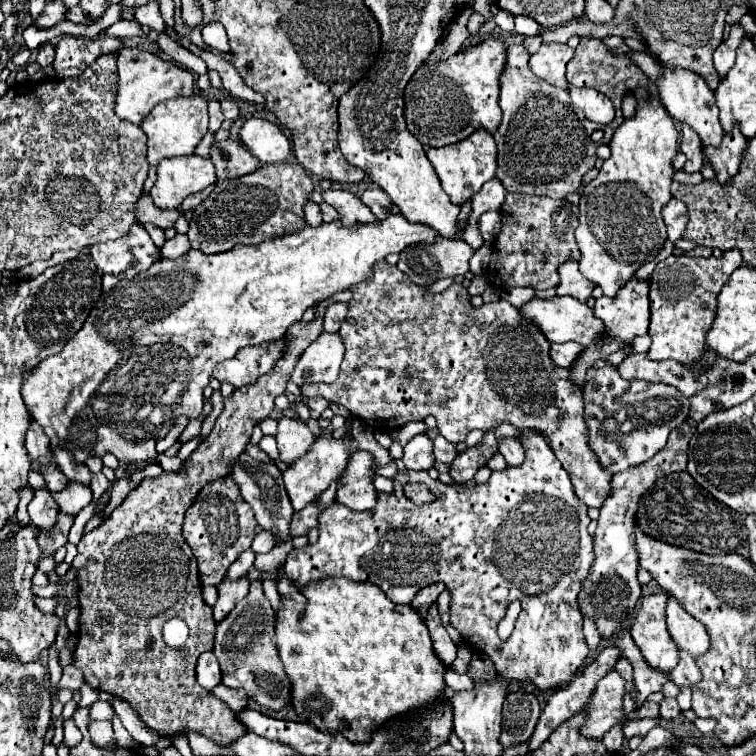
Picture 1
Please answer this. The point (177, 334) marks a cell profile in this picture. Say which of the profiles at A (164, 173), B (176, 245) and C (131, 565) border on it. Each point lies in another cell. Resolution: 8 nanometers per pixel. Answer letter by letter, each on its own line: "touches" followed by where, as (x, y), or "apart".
A: apart
B: touches (175, 257)
C: touches (290, 326)

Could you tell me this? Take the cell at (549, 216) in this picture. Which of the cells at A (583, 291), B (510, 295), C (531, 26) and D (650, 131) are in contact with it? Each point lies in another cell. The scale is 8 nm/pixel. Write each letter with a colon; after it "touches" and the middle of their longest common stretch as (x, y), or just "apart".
A: touches (559, 267)
B: touches (520, 286)
C: apart
D: touches (575, 235)

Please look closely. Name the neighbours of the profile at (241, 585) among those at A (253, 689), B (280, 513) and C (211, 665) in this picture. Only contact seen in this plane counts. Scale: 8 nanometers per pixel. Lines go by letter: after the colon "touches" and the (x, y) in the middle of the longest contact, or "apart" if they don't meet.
A: touches (236, 604)
B: apart
C: apart

